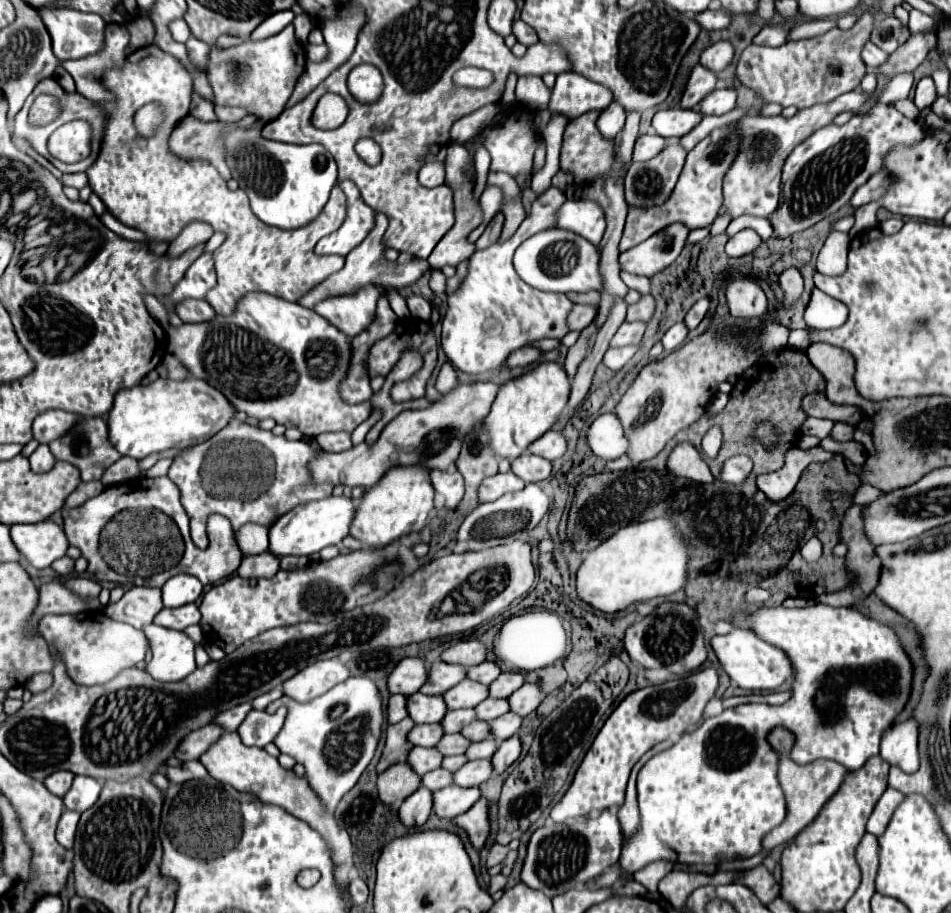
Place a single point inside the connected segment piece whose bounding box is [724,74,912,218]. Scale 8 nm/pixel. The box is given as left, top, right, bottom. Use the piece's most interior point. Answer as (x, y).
(752, 186)

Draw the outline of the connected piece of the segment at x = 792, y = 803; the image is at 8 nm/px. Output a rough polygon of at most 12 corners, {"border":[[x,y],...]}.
{"border":[[792,736],[770,742],[782,758],[778,778],[788,818],[764,850],[792,840],[818,816],[848,772],[832,760],[792,762]]}

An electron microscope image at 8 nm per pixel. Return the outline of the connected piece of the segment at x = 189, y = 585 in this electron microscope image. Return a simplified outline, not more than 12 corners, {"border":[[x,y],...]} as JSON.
{"border":[[178,574],[162,586],[166,608],[196,602],[202,582]]}

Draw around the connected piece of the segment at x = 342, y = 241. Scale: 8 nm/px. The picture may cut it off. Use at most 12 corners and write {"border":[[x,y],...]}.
{"border":[[356,184],[338,186],[348,198],[348,218],[318,241],[318,255],[347,256],[376,224]]}

